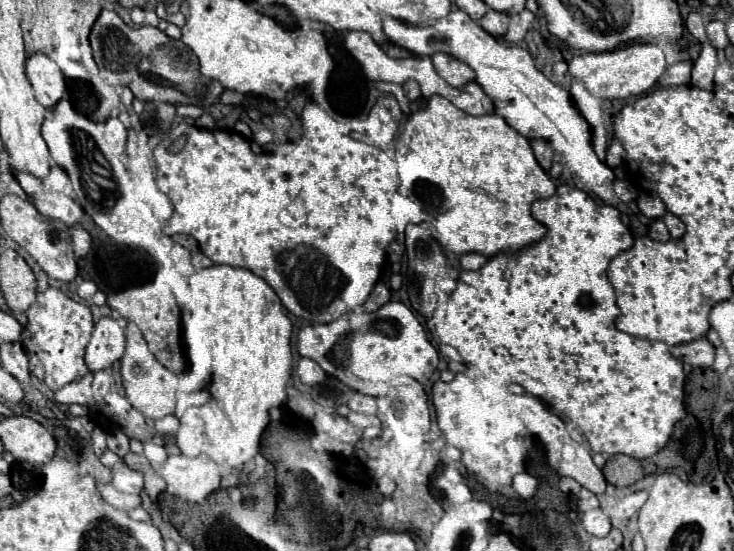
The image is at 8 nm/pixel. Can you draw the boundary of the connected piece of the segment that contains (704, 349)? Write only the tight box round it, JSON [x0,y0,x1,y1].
[670,337,714,367]

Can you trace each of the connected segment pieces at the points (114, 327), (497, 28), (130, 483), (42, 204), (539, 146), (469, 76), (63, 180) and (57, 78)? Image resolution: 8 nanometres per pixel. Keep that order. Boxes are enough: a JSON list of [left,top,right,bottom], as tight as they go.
[[84,317,126,371],[480,9,510,37],[112,465,144,495],[14,171,82,225],[530,139,554,171],[432,53,474,87],[46,167,68,191],[26,53,66,107]]

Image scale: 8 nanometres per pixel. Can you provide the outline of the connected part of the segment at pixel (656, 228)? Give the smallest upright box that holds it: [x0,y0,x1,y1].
[648,219,670,241]

